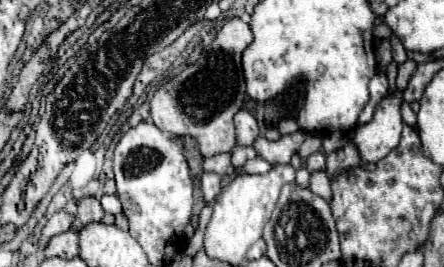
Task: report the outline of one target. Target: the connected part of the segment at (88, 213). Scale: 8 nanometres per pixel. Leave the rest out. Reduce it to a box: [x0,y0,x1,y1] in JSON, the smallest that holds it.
[74,196,104,228]

